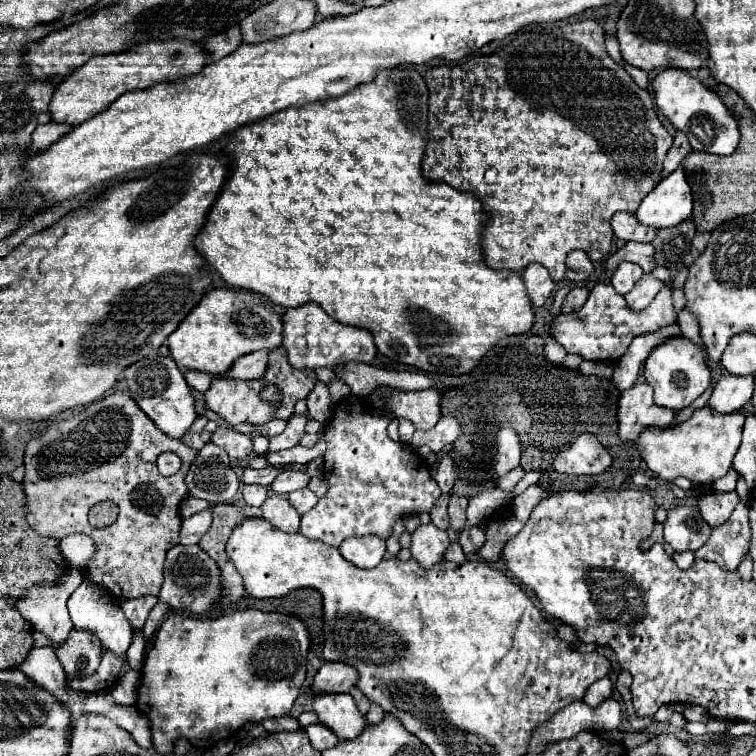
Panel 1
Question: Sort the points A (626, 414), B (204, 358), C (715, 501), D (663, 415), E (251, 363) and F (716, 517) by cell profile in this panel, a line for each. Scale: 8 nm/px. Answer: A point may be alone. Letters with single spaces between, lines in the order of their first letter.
A D
B
C F
E

